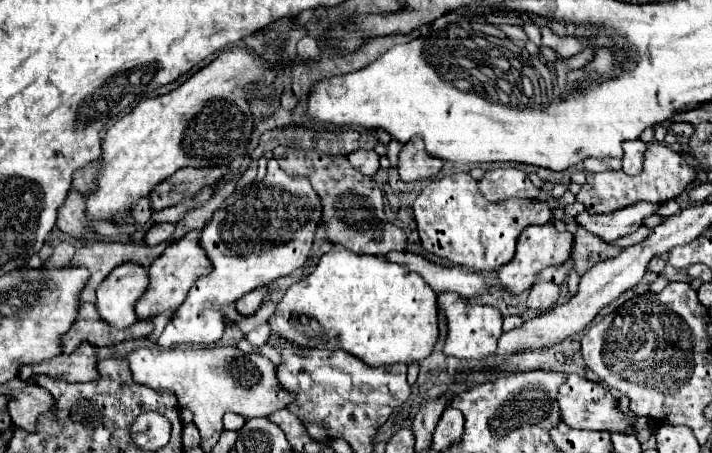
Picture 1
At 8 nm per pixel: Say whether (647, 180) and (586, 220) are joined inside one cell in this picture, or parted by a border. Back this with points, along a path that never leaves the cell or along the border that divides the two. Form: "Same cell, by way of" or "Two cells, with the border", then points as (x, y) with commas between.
Two cells, with the border (586, 211), (589, 214), (595, 215), (602, 213), (613, 213), (615, 212), (615, 210), (625, 209), (625, 206), (634, 205), (640, 201), (661, 203)

